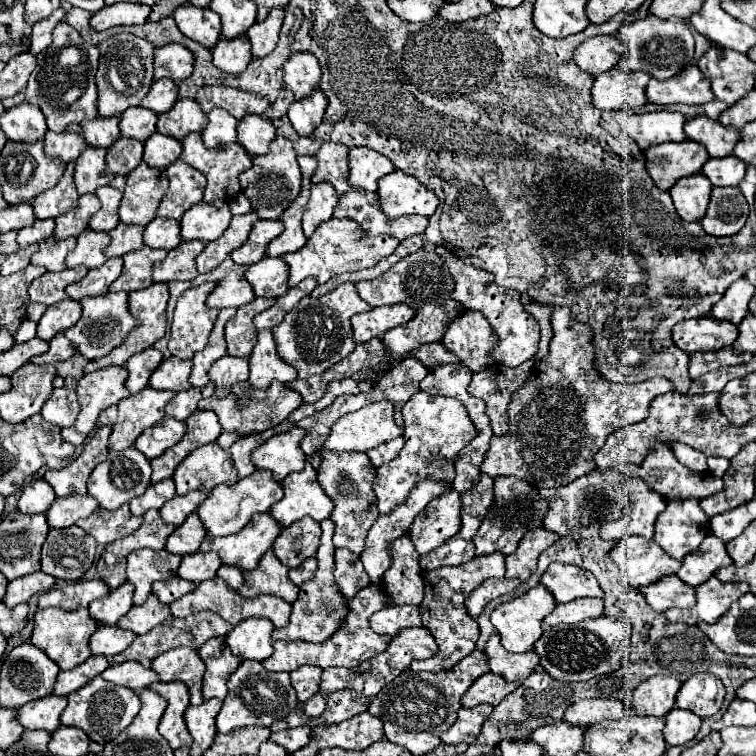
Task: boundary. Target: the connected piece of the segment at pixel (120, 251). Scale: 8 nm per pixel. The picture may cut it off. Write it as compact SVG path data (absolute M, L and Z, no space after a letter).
M119 223L115 229L109 231L109 237L111 237L111 243L105 249L105 257L125 255L129 251L143 247L143 227L139 225Z

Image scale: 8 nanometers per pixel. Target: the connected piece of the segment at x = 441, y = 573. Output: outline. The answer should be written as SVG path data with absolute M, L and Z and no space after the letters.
M491 553L483 557L473 557L471 561L457 565L457 567L443 567L437 571L425 573L425 599L421 603L421 619L423 627L431 631L437 643L437 653L431 659L413 661L413 671L449 671L453 665L457 665L463 657L467 657L471 651L475 651L475 643L479 639L479 627L469 617L463 601L469 597L469 593L479 587L489 577L503 577L505 575L505 555L503 553Z

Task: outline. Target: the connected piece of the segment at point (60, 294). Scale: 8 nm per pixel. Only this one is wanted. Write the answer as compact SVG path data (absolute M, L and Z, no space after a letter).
M73 267L59 273L43 273L37 277L29 287L29 297L33 303L43 305L55 305L63 299L67 299L65 287L83 279L87 275L87 267Z

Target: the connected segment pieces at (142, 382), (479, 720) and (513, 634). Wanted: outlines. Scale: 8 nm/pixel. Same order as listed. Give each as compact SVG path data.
M149 347L141 353L135 353L129 361L127 361L127 371L129 371L129 379L127 379L127 389L131 391L131 395L139 393L141 389L147 387L151 373L159 367L163 355L155 349Z
M475 705L473 709L461 707L457 721L453 723L451 729L447 729L441 735L441 741L449 743L449 745L457 745L457 743L469 743L471 745L477 739L481 725L491 715L491 711L493 711L491 705Z
M537 585L533 587L531 591L507 601L507 603L501 603L493 613L491 613L491 623L495 625L495 629L499 631L501 635L501 645L511 651L511 653L525 653L529 649L533 649L533 643L541 637L543 629L541 629L541 621L545 615L549 615L551 611L555 609L555 599L553 595L549 595L545 591L543 585Z

